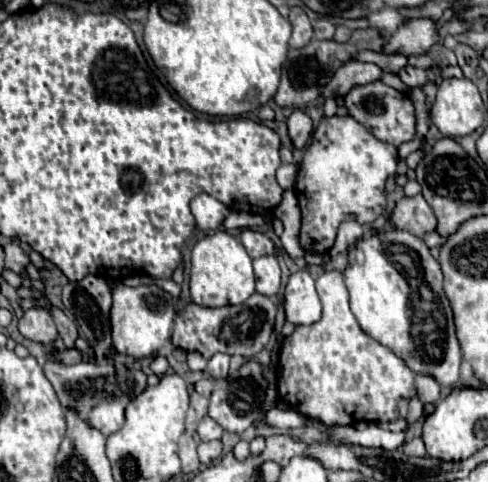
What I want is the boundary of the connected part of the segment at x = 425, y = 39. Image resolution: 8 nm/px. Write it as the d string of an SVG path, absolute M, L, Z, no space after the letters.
M408 18L386 44L386 54L420 56L426 54L432 44L440 42L436 22L432 18Z

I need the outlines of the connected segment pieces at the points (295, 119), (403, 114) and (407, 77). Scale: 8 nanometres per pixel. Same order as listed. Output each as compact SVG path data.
M294 110L292 116L286 120L286 124L288 124L288 136L292 140L292 146L302 150L312 134L312 120L302 110Z
M374 80L364 86L354 86L344 96L344 106L348 114L360 122L364 128L376 134L378 140L388 142L392 146L400 146L402 142L408 142L414 138L414 106L410 98L404 92L398 92L390 86L386 86L382 80Z
M414 66L402 68L402 70L398 72L398 78L400 78L406 86L410 86L410 88L422 88L422 86L428 82L426 72L424 72L422 68L414 68Z

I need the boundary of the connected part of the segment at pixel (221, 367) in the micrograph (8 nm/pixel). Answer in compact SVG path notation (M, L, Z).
M214 354L208 360L208 374L212 378L226 378L228 376L228 366L230 366L230 356L226 356L226 354Z

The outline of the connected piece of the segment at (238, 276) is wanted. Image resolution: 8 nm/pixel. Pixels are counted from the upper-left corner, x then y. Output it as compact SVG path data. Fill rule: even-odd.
M218 230L212 236L204 236L192 250L192 270L190 270L190 296L196 304L218 308L228 304L242 304L248 300L254 290L254 270L252 258L238 238Z

